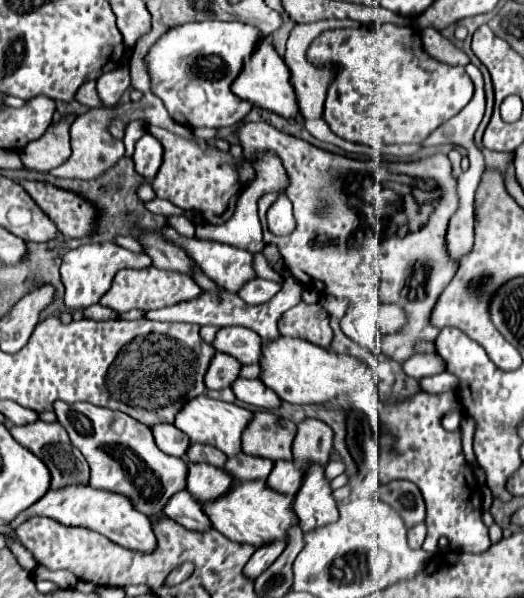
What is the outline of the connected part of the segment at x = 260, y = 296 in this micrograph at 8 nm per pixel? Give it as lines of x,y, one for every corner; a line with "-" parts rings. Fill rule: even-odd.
254,278
250,282
246,282
240,290
238,296
246,302
246,304
264,304
268,302
276,292
280,290
280,286
276,282
264,280
264,278

